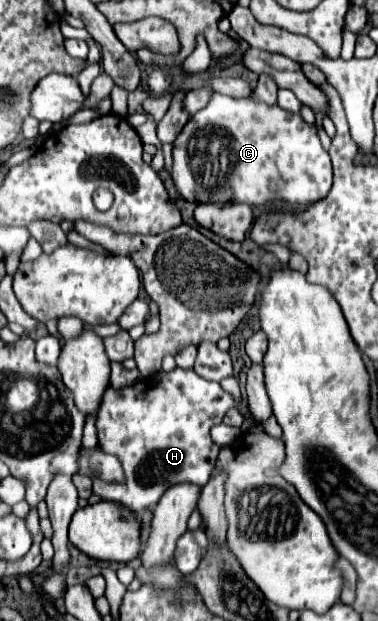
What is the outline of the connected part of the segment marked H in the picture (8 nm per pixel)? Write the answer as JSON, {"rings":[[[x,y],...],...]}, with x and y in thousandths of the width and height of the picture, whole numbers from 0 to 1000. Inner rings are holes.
{"rings":[[[466,593],[455,599],[413,599],[407,605],[392,605],[386,612],[370,612],[354,622],[333,622],[317,628],[302,628],[296,622],[275,631],[270,651],[265,651],[265,667],[254,673],[254,689],[259,689],[259,715],[275,728],[307,731],[328,750],[333,763],[333,779],[280,779],[265,773],[249,773],[249,795],[280,802],[280,805],[307,805],[339,815],[344,821],[360,821],[360,828],[386,824],[392,818],[407,818],[434,789],[444,783],[471,779],[471,776],[508,776],[524,783],[540,783],[561,763],[561,750],[577,734],[577,718],[556,705],[556,689],[566,683],[582,683],[587,673],[608,657],[624,657],[640,663],[651,676],[672,680],[672,670],[656,660],[651,644],[635,651],[619,644],[614,634],[593,631],[577,615],[556,615],[529,609],[513,596],[481,596]]]}

